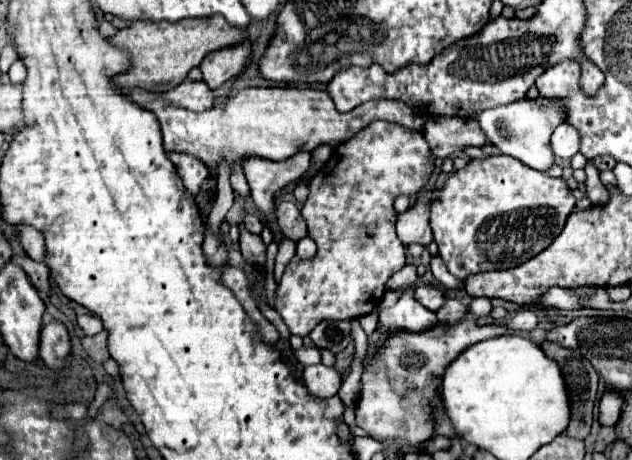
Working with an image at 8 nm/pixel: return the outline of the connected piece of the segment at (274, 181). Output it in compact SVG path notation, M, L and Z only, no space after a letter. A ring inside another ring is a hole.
M300 151L286 161L270 161L270 159L262 159L256 155L246 155L242 163L244 163L244 175L248 179L250 193L252 193L256 207L266 215L270 229L276 235L280 235L280 231L276 227L276 219L272 215L272 211L274 211L272 197L278 189L282 189L284 185L302 177L308 171L310 153Z

